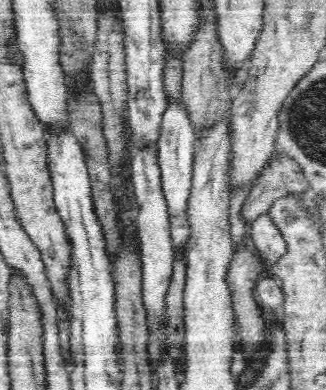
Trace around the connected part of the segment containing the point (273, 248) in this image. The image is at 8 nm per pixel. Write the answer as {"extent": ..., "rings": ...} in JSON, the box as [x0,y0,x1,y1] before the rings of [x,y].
{"extent":[249,211,285,265],"rings":[[[270,211],[261,212],[249,224],[249,236],[254,241],[256,249],[265,261],[271,265],[285,251],[285,240]]]}

